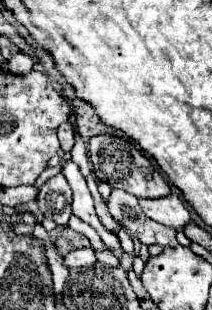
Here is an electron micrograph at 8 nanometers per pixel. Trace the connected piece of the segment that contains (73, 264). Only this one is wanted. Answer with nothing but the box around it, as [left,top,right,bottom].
[65,248,97,268]

